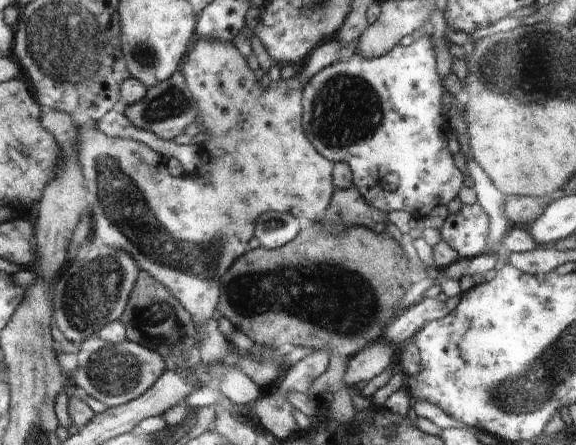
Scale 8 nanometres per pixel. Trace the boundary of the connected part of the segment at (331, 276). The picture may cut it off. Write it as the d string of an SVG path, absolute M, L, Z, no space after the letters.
M318 220L315 225L311 225L311 227L307 229L301 229L299 235L295 237L295 241L291 241L289 245L283 245L283 249L265 249L265 247L259 246L254 250L249 249L239 257L237 261L234 261L230 269L227 269L227 271L221 276L219 299L216 309L218 314L229 319L239 332L244 333L256 344L261 343L261 345L265 345L265 347L269 347L269 349L275 349L275 347L279 347L279 345L283 345L283 343L293 343L293 345L296 346L307 345L307 347L313 347L313 350L319 351L321 351L321 349L329 349L329 351L331 351L331 357L327 369L313 381L313 385L311 385L311 389L309 389L309 394L314 394L313 397L317 397L317 395L321 393L333 393L334 398L330 405L332 417L340 422L341 425L345 425L345 423L351 423L352 420L350 419L354 417L356 408L353 407L354 404L349 395L351 389L343 383L342 375L337 377L337 367L343 365L344 370L347 359L350 360L352 356L359 353L365 346L367 346L369 341L375 343L375 339L379 339L379 337L383 335L385 325L391 323L391 319L393 319L393 313L395 313L393 309L395 309L395 305L397 305L397 299L399 299L403 293L407 293L411 287L412 283L410 282L410 276L412 272L413 267L409 262L408 256L403 251L400 243L397 243L397 241L395 241L390 235L383 232L375 233L371 228L366 227L340 227L337 235L325 235L325 229L323 229L322 225L319 225Z

